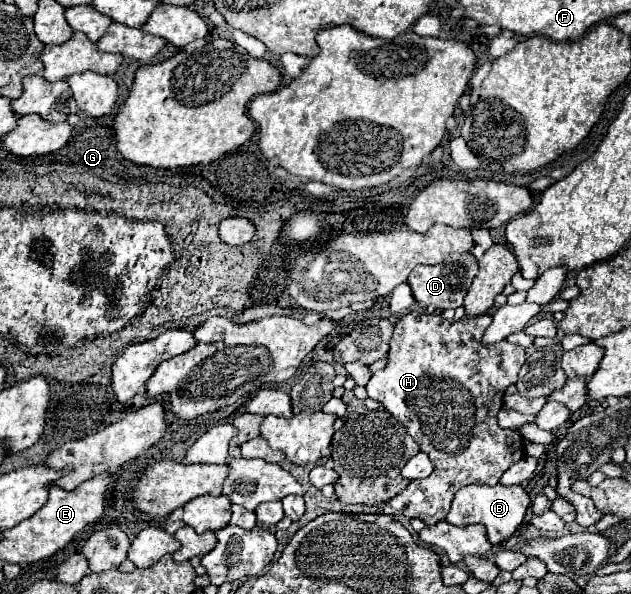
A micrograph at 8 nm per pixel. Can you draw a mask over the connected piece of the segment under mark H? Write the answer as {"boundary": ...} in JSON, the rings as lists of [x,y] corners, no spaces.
{"boundary":[[[408,312],[408,314],[404,314],[404,316],[400,318],[400,322],[396,324],[396,328],[394,328],[394,336],[392,336],[392,342],[390,342],[390,352],[388,352],[388,364],[386,364],[380,372],[374,372],[372,378],[370,378],[370,382],[366,384],[368,396],[374,398],[374,400],[378,400],[378,402],[406,428],[406,432],[420,444],[420,448],[430,456],[430,460],[432,460],[432,464],[434,464],[434,472],[432,472],[428,478],[424,478],[424,480],[412,480],[406,490],[402,490],[398,496],[394,496],[394,498],[388,500],[388,504],[392,506],[394,512],[398,512],[398,514],[402,514],[402,516],[406,516],[406,518],[420,518],[426,526],[434,526],[434,524],[438,524],[438,522],[442,522],[442,520],[446,518],[448,508],[450,508],[450,504],[452,504],[452,498],[454,498],[454,494],[456,494],[462,486],[466,486],[466,484],[488,484],[488,486],[498,484],[498,482],[500,482],[500,476],[502,476],[512,464],[516,464],[516,462],[524,456],[524,442],[522,442],[520,432],[518,432],[518,430],[504,430],[504,428],[500,428],[498,422],[496,422],[496,414],[498,414],[498,410],[502,408],[502,396],[504,396],[506,386],[510,386],[510,384],[514,384],[514,382],[518,380],[518,372],[520,372],[520,368],[522,368],[524,362],[526,362],[526,352],[524,352],[524,348],[514,346],[514,344],[510,344],[510,342],[506,342],[506,340],[502,340],[502,342],[498,342],[498,344],[492,344],[492,346],[482,346],[480,338],[482,338],[484,330],[490,326],[490,320],[492,320],[490,314],[464,316],[464,318],[458,320],[458,322],[448,322],[448,320],[440,318],[440,316],[424,314],[424,312]]]}

